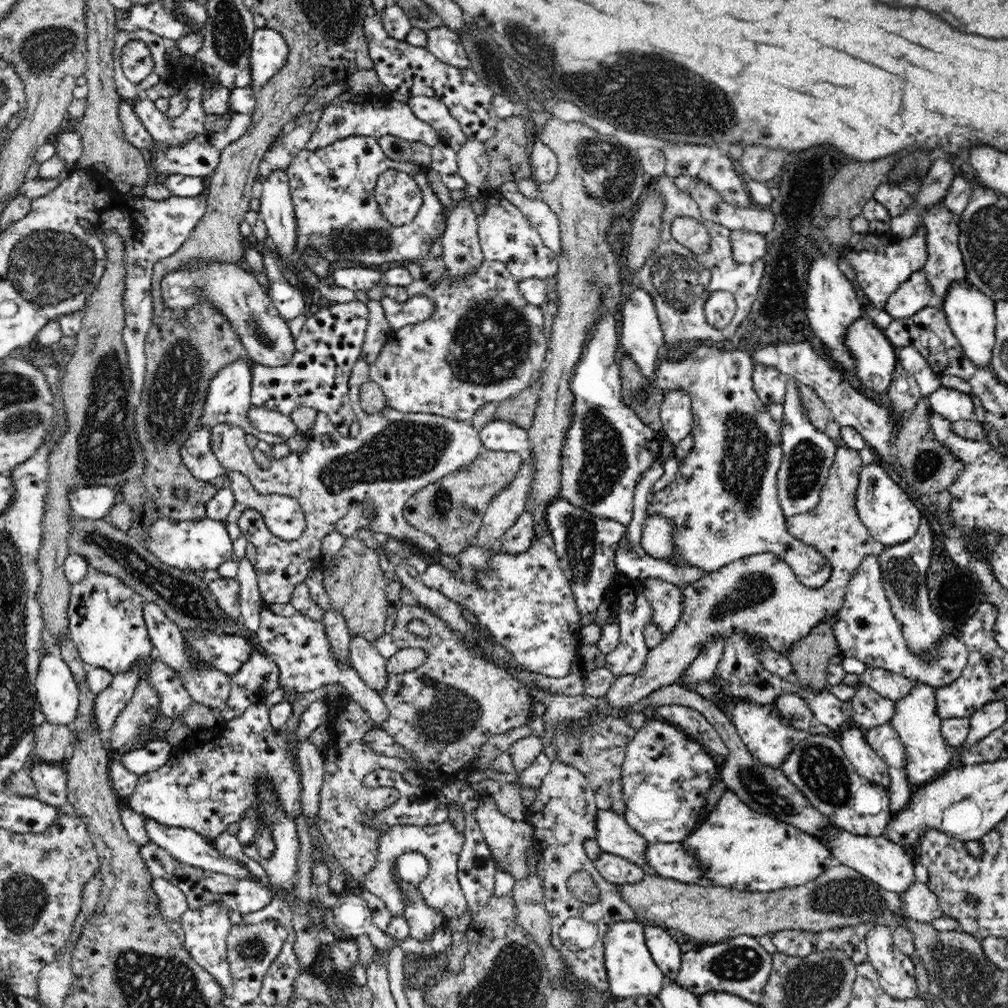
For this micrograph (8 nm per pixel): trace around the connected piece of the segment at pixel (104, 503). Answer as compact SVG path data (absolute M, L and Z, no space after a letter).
M110 486L76 487L69 492L69 505L72 509L72 514L82 519L108 519L112 506L118 500L117 488Z

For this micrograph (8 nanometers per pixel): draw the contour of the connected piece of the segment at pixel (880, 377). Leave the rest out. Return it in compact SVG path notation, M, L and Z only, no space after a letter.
M864 316L854 320L846 342L858 368L858 377L870 390L884 392L892 383L900 351Z

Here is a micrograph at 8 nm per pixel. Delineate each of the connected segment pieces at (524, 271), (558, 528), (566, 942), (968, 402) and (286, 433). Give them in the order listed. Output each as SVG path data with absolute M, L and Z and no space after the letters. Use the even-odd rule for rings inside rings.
M487 190L482 193L485 211L476 217L478 241L485 260L500 261L507 265L518 282L526 279L542 279L558 272L558 259L553 249L548 248L538 231L530 224L526 215L499 192L488 197Z
M558 495L546 509L546 520L549 521L553 550L558 555L559 566L570 583L574 593L574 602L578 607L580 625L594 623L598 609L604 606L608 588L617 576L618 568L615 552L618 543L627 534L627 525L618 521L603 519L590 514Z
M556 758L551 761L550 772L536 789L536 800L528 808L528 814L524 822L532 825L534 830L533 845L541 856L541 867L544 873L545 908L552 924L552 940L558 952L566 956L565 964L570 964L570 972L578 976L578 984L582 980L590 980L594 984L596 992L606 992L609 989L605 956L584 956L580 954L580 960L576 958L578 950L586 950L596 944L598 930L604 934L608 928L623 921L636 921L637 916L632 907L621 899L616 885L608 882L595 868L593 861L588 858L584 842L587 839L596 840L596 818L598 808L595 803L595 793L590 787L586 776L569 764L564 764ZM574 872L588 872L602 894L602 904L588 906L579 901L568 889L568 878ZM586 972L586 974L582 974Z
M942 386L928 396L929 408L951 423L976 419L975 406L969 394Z
M252 404L249 408L248 418L258 431L276 434L285 441L296 435L308 434L305 430L298 430L291 419L291 415L286 416L266 407L258 407Z

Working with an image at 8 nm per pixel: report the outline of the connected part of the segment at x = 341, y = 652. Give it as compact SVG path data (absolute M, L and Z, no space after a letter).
M332 608L323 614L322 621L324 623L324 631L328 635L328 641L332 645L332 651L336 655L336 659L340 663L344 663L344 665L346 661L352 665L349 658L350 629L346 626L346 619L342 618L342 615Z

